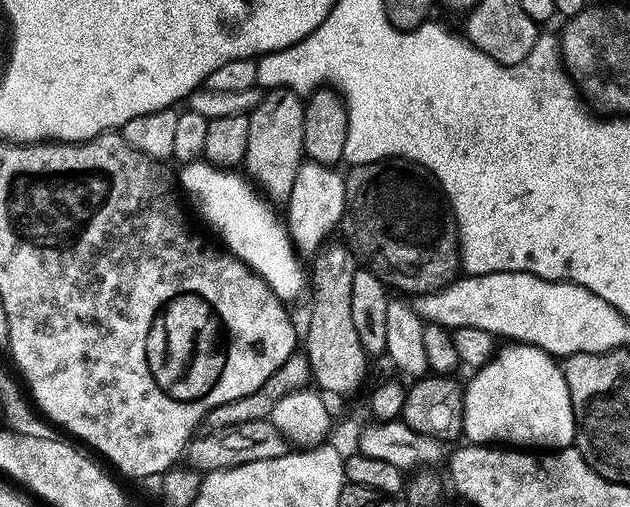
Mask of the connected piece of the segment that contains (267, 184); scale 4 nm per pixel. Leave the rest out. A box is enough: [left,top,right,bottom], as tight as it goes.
[243,89,305,202]

